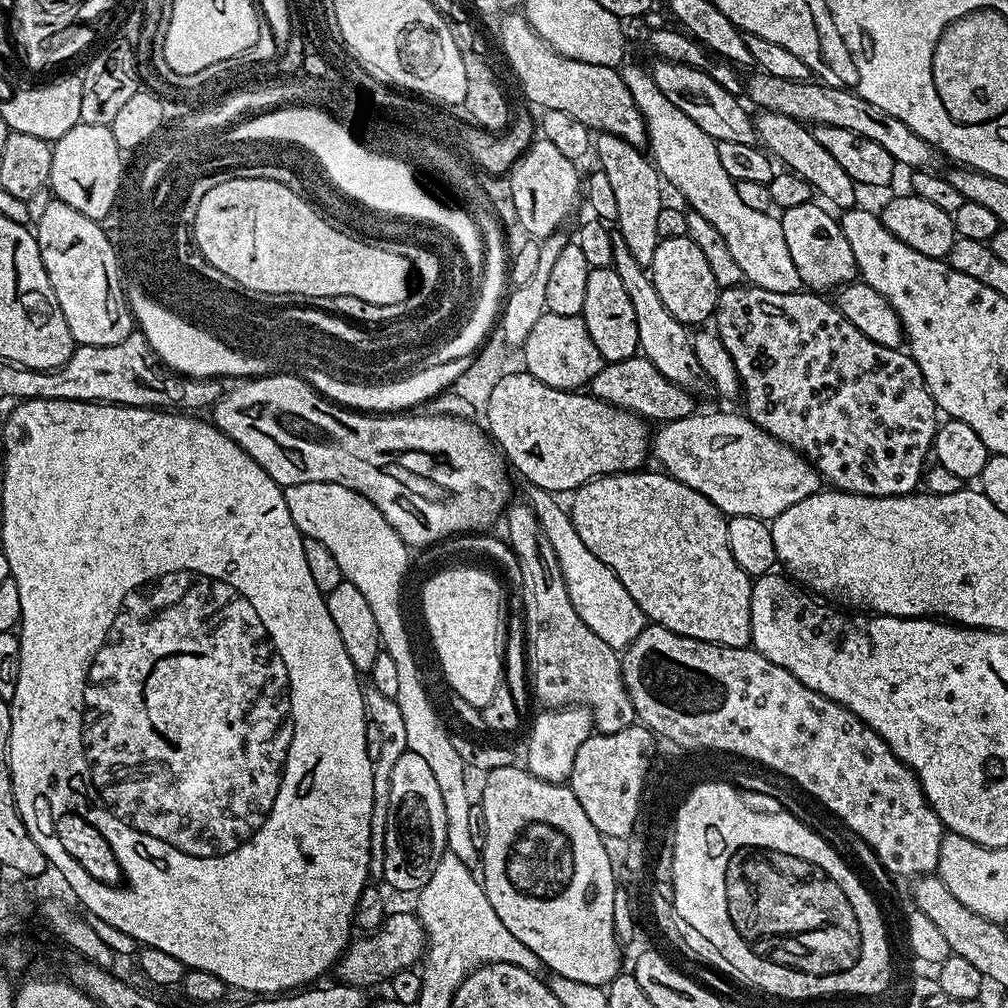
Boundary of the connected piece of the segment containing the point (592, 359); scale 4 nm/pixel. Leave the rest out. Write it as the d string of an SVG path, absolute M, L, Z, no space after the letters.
M545 311L538 322L534 322L534 330L530 330L522 345L522 353L528 373L551 388L583 389L591 385L594 374L598 374L598 370L602 370L606 363L598 346L594 346L594 338L590 338L590 330L586 330L580 316L549 311Z

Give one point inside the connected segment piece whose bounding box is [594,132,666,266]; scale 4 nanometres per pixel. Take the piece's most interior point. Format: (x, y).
(636, 183)

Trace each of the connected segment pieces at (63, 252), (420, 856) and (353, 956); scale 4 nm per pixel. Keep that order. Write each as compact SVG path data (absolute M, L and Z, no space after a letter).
M54 198L50 206L46 206L42 218L34 222L34 235L42 254L42 266L46 266L50 286L54 286L54 298L58 298L58 306L62 306L73 341L77 345L114 346L129 336L134 331L133 316L128 298L117 283L116 251L112 249L103 227L97 221L86 218L86 214L78 214L74 206L66 206L66 202Z
M404 752L390 774L390 810L386 814L386 842L382 853L385 882L400 892L419 892L422 886L426 886L426 882L430 882L430 878L434 878L434 870L438 870L438 862L444 857L447 847L446 806L442 806L438 782L430 766L419 754Z
M389 911L380 921L379 928L353 939L336 962L334 976L341 984L358 986L365 990L371 989L371 984L391 981L400 971L415 969L421 963L426 952L426 937L420 917L415 911Z

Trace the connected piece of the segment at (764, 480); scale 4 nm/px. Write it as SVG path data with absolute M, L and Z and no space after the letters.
M699 412L661 423L651 437L650 452L663 471L710 498L725 516L753 516L771 522L794 502L821 491L822 477L816 467L802 453L766 434L747 414Z

